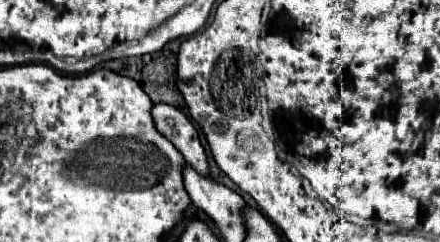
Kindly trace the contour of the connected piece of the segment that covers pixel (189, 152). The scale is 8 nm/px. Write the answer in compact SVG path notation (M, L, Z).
M155 104L151 114L157 130L181 150L181 154L185 156L185 162L189 162L189 166L195 168L201 176L209 176L207 156L191 120L181 110L169 104Z

